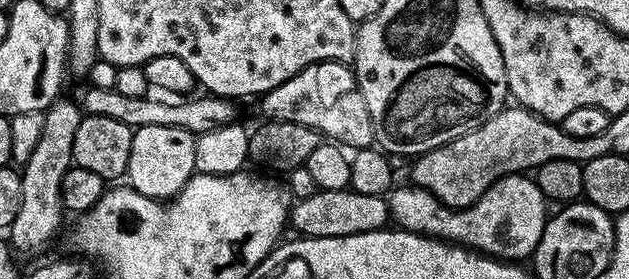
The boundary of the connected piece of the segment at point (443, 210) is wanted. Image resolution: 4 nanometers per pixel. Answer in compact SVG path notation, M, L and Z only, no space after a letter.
M524 173L502 176L468 207L447 207L429 191L415 185L407 186L397 186L387 196L391 222L399 230L428 235L445 243L458 243L479 251L481 255L491 255L493 259L524 261L535 255L550 215L542 189L538 189L535 178Z

